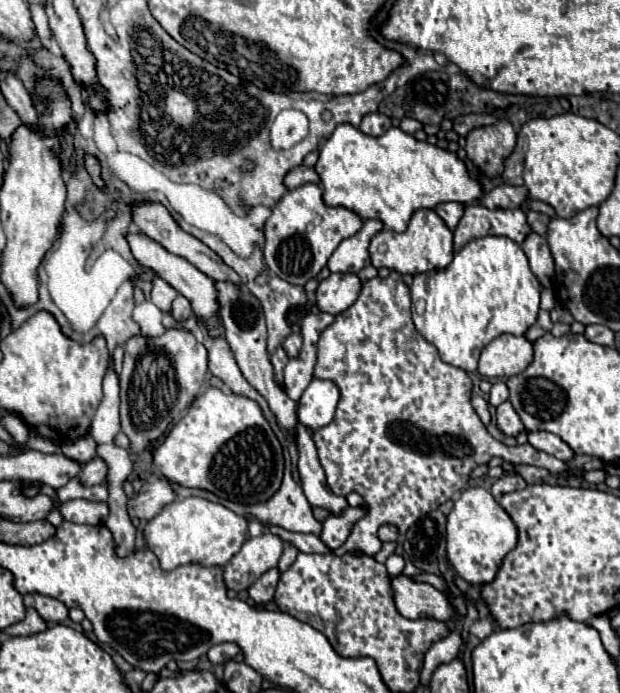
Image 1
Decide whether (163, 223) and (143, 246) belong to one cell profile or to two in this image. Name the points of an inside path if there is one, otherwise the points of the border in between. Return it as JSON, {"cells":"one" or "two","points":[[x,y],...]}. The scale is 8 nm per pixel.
{"cells":"two","points":[[135,230],[140,232],[140,234],[145,234],[149,239],[157,241],[169,253],[183,257],[183,259],[186,259],[197,268]]}

